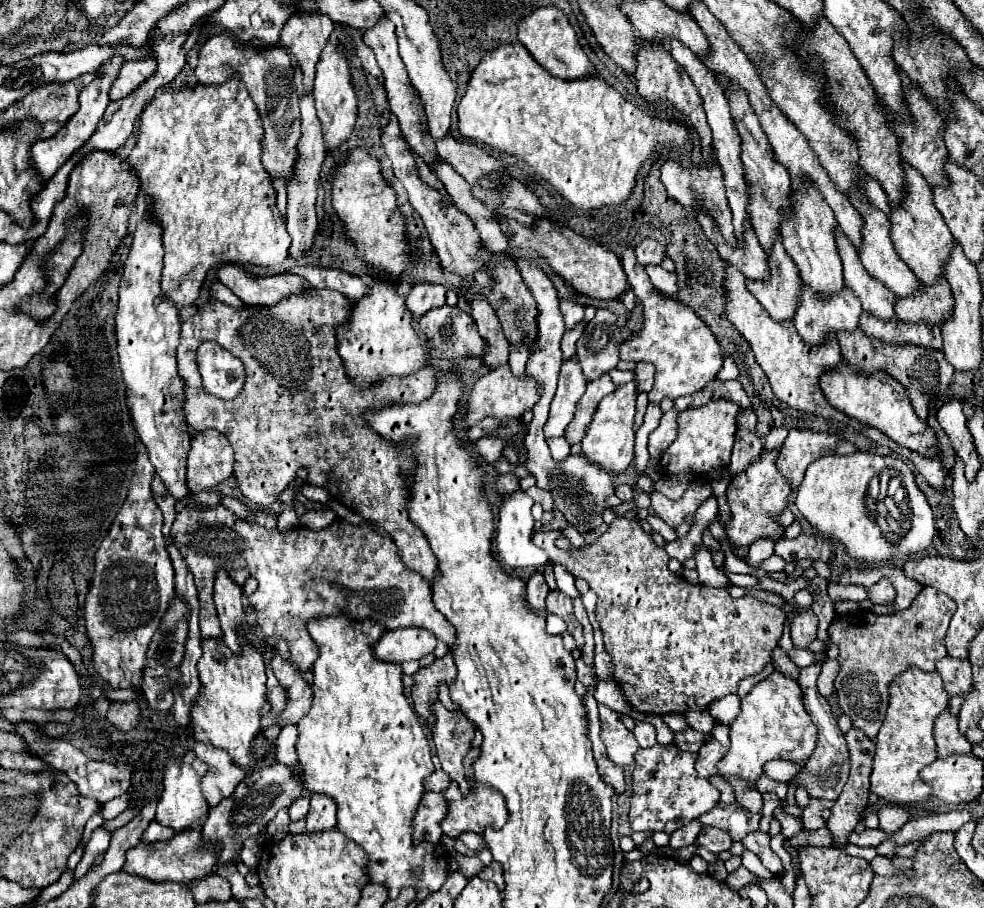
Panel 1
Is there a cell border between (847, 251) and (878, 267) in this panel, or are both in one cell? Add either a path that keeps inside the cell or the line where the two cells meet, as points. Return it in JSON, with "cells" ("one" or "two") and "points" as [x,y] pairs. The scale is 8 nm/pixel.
{"cells":"two","points":[[858,252],[859,259],[863,267],[869,272],[869,275],[872,275],[873,279],[880,281],[889,291],[892,291],[897,299]]}

